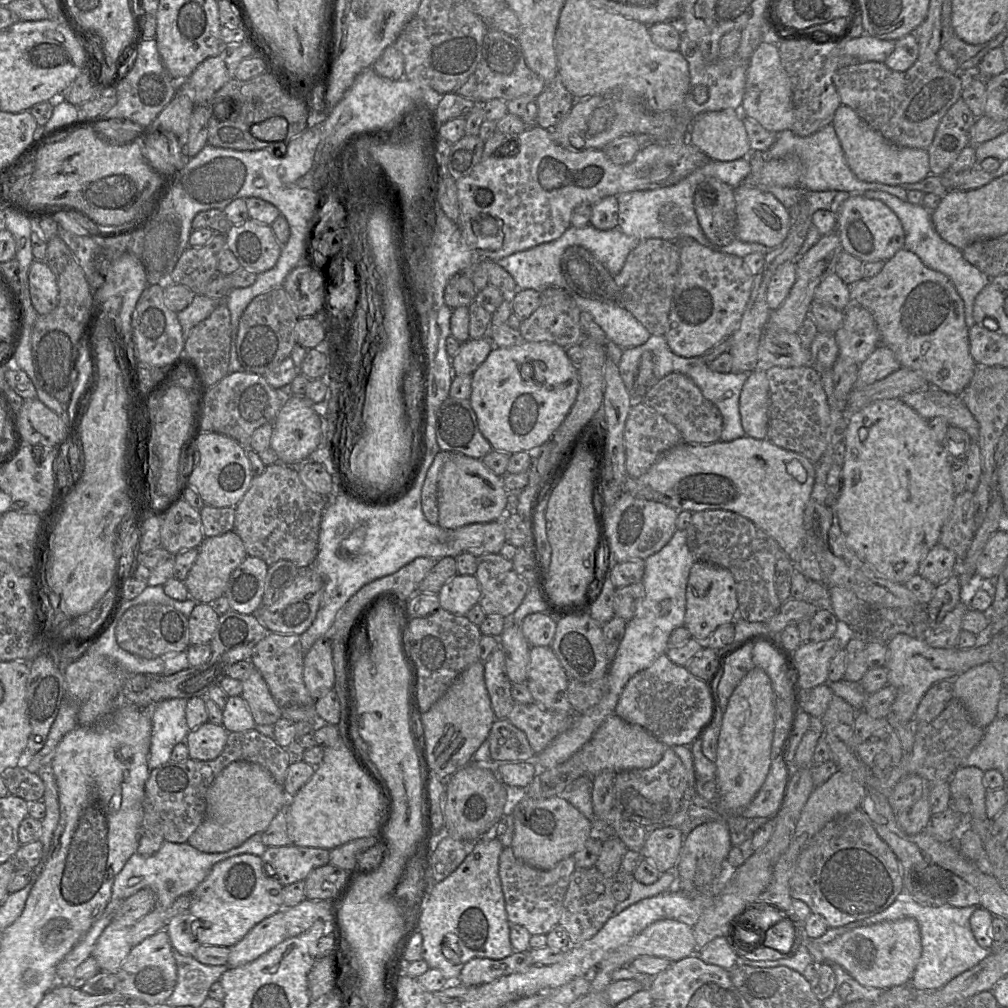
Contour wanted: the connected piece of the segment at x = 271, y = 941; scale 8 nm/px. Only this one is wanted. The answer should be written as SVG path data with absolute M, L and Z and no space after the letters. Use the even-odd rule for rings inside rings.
M281 909L255 925L242 940L230 947L227 966L236 968L252 962L287 938L284 911Z

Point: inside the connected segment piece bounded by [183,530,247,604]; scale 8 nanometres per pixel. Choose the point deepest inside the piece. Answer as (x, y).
(218, 556)

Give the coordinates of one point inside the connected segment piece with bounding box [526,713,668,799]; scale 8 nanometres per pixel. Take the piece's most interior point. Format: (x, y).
(617, 745)

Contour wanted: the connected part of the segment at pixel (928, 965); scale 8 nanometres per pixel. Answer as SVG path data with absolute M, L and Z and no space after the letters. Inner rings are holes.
M902 889L896 900L885 910L844 926L828 928L822 936L812 939L812 941L817 944L824 944L856 928L903 918L914 918L918 923L921 934L922 953L907 984L916 990L940 989L954 977L976 966L991 953L990 949L983 948L977 943L972 933L970 916L976 908L977 906L933 907L922 905L914 901Z

